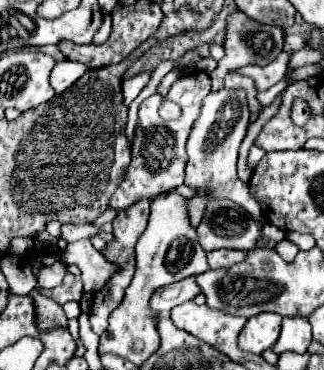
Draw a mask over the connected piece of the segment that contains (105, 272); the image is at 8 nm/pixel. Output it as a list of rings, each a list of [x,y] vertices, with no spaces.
[[[78,240],[66,246],[62,252],[62,260],[68,264],[76,264],[80,268],[83,290],[85,293],[93,294],[94,290],[100,290],[110,278],[110,272],[114,272],[114,266],[102,258],[102,254],[90,244],[90,240]]]

